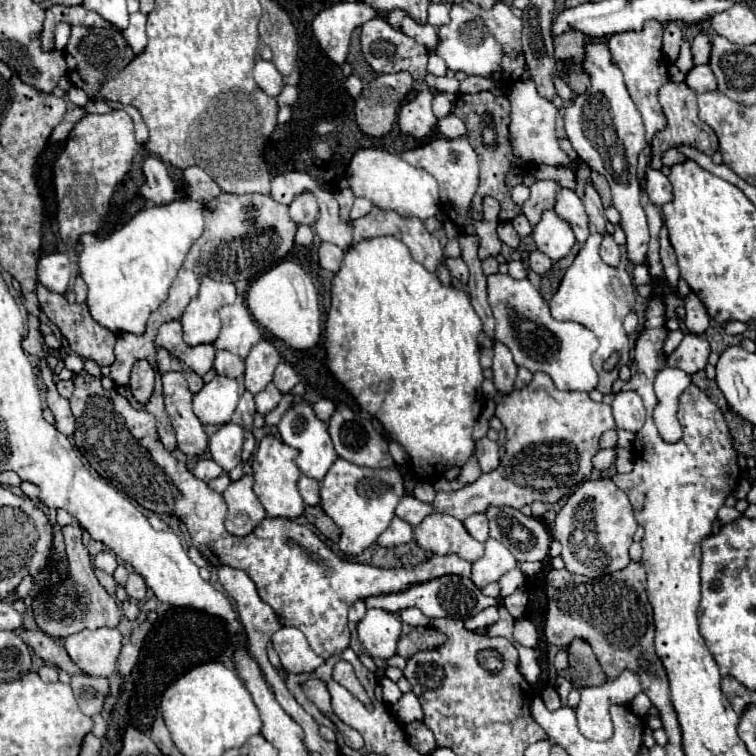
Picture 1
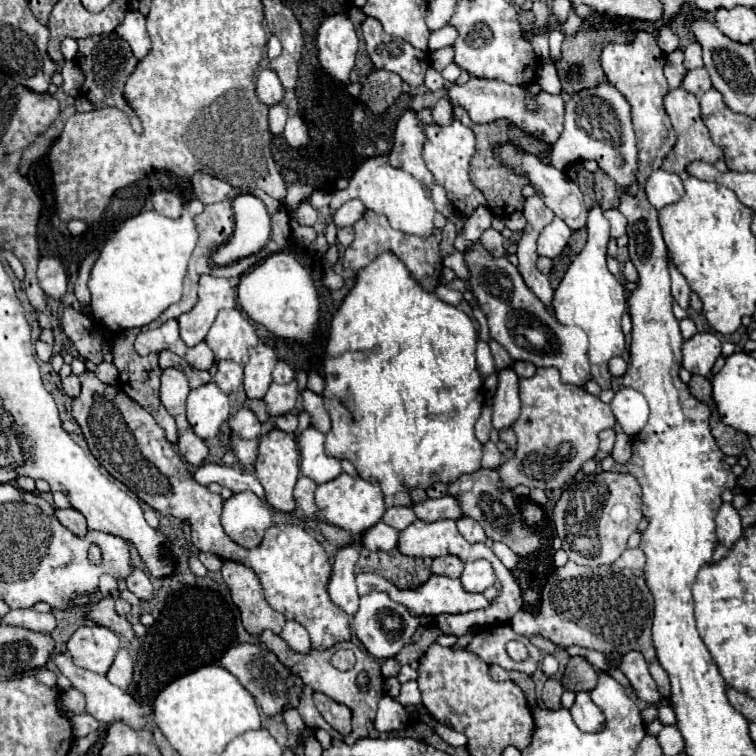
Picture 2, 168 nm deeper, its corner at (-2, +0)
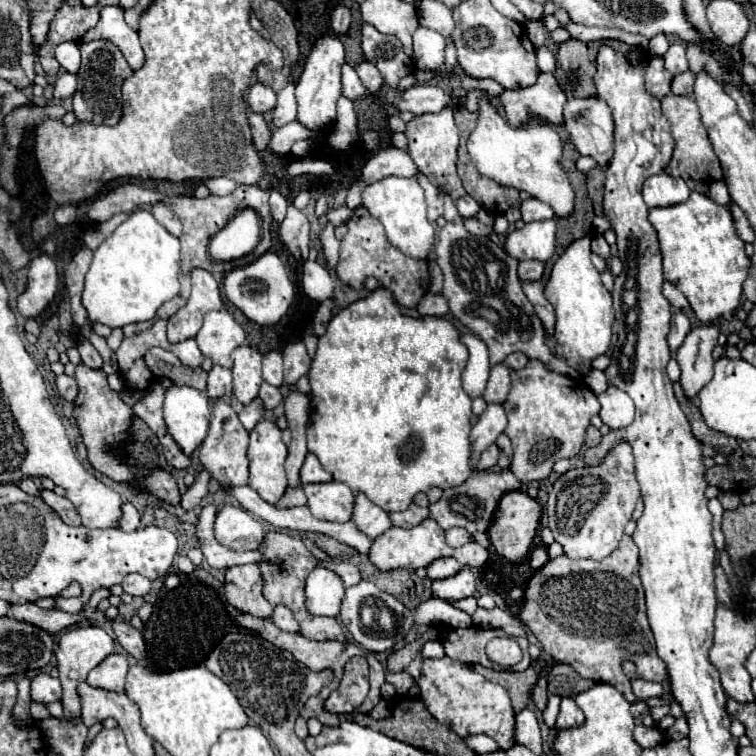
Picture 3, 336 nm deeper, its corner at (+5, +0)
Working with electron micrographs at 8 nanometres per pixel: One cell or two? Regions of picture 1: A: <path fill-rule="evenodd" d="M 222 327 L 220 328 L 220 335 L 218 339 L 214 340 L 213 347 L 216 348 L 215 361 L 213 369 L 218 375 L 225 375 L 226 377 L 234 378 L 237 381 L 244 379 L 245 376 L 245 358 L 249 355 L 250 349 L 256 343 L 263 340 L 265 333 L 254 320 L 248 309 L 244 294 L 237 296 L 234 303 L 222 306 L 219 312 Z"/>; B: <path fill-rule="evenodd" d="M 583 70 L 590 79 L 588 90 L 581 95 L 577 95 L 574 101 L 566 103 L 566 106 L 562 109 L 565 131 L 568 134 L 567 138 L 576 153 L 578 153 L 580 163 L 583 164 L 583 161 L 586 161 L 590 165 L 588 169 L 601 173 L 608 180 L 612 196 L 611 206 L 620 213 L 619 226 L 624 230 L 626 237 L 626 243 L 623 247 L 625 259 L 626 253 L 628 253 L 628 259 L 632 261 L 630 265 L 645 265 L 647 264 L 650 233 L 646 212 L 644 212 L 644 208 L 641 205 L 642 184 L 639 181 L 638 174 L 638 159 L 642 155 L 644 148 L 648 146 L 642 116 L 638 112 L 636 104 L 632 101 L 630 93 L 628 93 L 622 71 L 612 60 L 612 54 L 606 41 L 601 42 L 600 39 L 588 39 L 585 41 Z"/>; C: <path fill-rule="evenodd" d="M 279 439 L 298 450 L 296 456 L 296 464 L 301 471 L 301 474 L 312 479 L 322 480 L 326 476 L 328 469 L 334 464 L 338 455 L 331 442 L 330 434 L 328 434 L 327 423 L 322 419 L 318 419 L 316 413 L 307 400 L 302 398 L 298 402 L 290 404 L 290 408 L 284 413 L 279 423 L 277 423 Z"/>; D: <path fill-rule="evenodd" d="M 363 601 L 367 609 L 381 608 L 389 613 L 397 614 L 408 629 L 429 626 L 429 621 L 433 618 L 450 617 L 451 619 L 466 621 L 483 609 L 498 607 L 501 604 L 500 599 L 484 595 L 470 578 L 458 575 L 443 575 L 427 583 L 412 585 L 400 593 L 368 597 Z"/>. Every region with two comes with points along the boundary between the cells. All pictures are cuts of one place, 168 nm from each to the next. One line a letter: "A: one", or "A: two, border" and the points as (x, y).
A: two, border (216, 350), (230, 350), (244, 358)
B: one
C: one
D: two, border (398, 614), (408, 606), (415, 606), (430, 620)

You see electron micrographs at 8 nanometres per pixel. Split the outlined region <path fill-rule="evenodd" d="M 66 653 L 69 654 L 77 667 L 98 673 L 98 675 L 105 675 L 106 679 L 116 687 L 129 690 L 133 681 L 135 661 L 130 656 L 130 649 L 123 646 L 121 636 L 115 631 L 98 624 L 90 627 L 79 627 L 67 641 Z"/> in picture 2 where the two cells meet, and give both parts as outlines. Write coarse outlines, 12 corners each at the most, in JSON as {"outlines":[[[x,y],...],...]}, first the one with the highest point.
{"outlines":[[[102,625],[79,627],[67,641],[77,667],[106,675],[123,646]],[[122,646],[105,677],[116,687],[129,690],[135,661]]]}

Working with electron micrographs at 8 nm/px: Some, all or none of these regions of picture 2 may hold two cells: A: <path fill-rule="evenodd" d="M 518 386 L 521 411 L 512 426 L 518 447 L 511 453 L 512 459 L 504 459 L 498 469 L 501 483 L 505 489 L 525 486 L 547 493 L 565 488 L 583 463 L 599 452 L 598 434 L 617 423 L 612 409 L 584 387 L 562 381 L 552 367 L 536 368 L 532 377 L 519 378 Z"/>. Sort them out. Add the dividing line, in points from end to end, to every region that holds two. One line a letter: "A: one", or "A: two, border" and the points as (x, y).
A: one

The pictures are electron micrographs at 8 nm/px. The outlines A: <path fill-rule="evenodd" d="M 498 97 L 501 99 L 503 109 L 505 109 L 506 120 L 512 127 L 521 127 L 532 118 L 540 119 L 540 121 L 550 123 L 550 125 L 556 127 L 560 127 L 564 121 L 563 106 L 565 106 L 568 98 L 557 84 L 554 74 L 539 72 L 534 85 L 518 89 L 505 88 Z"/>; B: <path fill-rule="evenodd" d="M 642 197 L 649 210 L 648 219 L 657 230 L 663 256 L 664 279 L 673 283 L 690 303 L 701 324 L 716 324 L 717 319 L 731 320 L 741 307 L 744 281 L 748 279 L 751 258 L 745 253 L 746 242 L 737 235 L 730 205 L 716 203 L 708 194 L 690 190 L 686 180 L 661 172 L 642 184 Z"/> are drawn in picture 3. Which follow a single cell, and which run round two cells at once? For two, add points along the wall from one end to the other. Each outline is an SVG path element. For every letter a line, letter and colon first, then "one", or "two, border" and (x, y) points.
A: one
B: two, border (690, 190), (684, 200), (669, 206), (654, 206), (650, 210)

